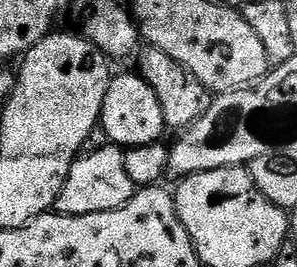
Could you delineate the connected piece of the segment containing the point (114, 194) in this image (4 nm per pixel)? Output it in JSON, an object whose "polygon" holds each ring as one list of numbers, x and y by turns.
{"polygon":[[109,143,103,146,103,149,94,149,91,153,83,152,72,163,68,171,68,179,64,179,64,187,54,201,54,209,57,212,75,217,92,215,100,211,116,211,122,209,134,198,136,186,124,168,123,150]]}

